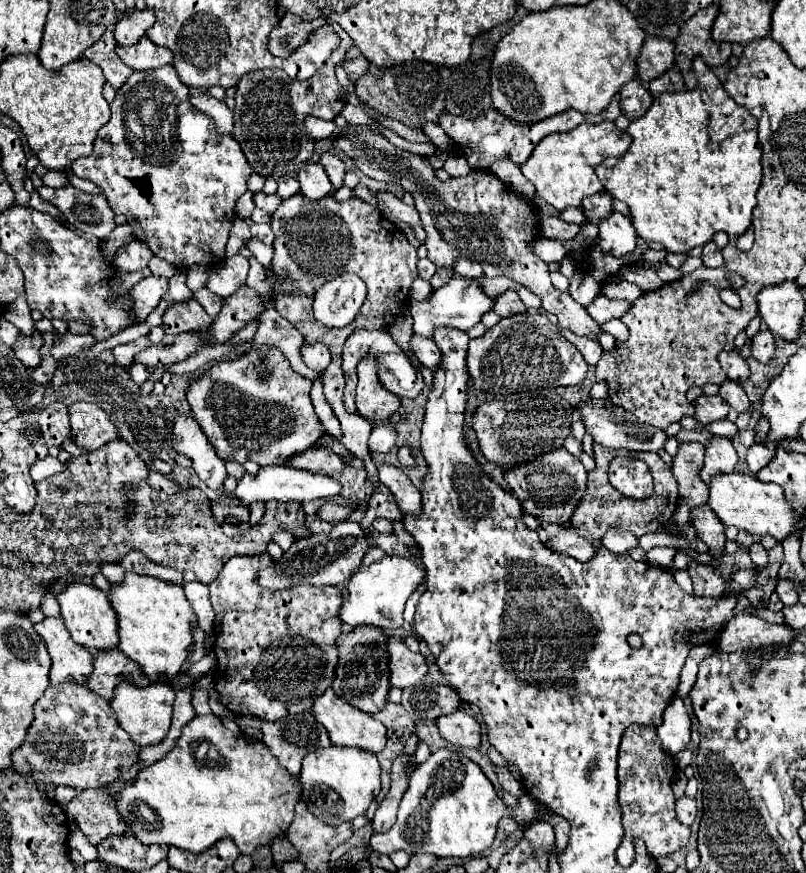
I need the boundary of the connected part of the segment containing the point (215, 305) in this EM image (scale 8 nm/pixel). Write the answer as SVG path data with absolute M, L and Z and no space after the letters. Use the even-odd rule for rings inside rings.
M205 287L199 289L199 291L195 291L193 297L203 305L203 309L205 309L213 319L215 319L215 315L219 315L219 311L221 311L221 307L223 307L223 299L221 299L221 297L213 295L213 293L207 291Z

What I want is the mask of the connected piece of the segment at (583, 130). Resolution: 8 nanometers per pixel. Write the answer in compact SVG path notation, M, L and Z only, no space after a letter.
M603 121L597 125L581 123L567 133L545 135L533 149L527 163L521 165L521 171L535 185L537 195L555 209L561 211L565 207L579 207L585 197L603 191L603 183L595 175L595 167L607 157L623 155L629 145L631 135L619 131L613 121Z

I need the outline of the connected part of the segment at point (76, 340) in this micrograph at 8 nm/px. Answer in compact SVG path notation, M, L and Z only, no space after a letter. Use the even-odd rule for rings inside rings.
M65 333L63 339L51 349L51 355L53 355L55 359L61 359L63 355L77 355L77 353L89 349L89 347L95 345L95 343L97 343L95 337L89 335L89 333L85 333L85 335L71 335L71 333Z

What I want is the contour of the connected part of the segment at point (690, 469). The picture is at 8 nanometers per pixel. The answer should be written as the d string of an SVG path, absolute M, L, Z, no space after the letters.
M681 443L679 455L673 459L673 477L679 483L681 503L687 503L691 507L707 501L707 485L699 479L699 471L703 469L703 455L705 455L705 447L701 443Z

